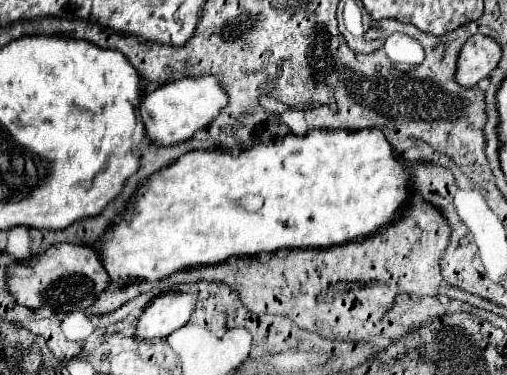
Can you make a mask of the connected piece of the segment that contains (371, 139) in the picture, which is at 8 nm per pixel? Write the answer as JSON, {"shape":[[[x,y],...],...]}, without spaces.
{"shape":[[[312,130],[304,136],[288,134],[286,138],[278,142],[258,144],[242,152],[220,152],[220,150],[192,150],[186,152],[178,162],[172,162],[162,172],[154,174],[154,178],[148,178],[140,190],[134,194],[134,200],[130,208],[124,212],[124,216],[114,224],[114,230],[106,230],[102,236],[98,254],[102,258],[102,264],[110,276],[110,282],[128,282],[128,280],[164,280],[170,274],[194,268],[194,266],[206,266],[206,264],[222,264],[230,258],[244,258],[244,256],[258,256],[262,252],[278,252],[278,250],[296,250],[296,248],[330,248],[338,244],[346,244],[350,240],[366,238],[374,232],[378,232],[382,226],[390,224],[394,220],[394,214],[404,204],[408,196],[408,172],[398,162],[398,156],[392,152],[388,140],[384,138],[382,130],[360,130],[360,132],[348,132],[348,130]]]}

